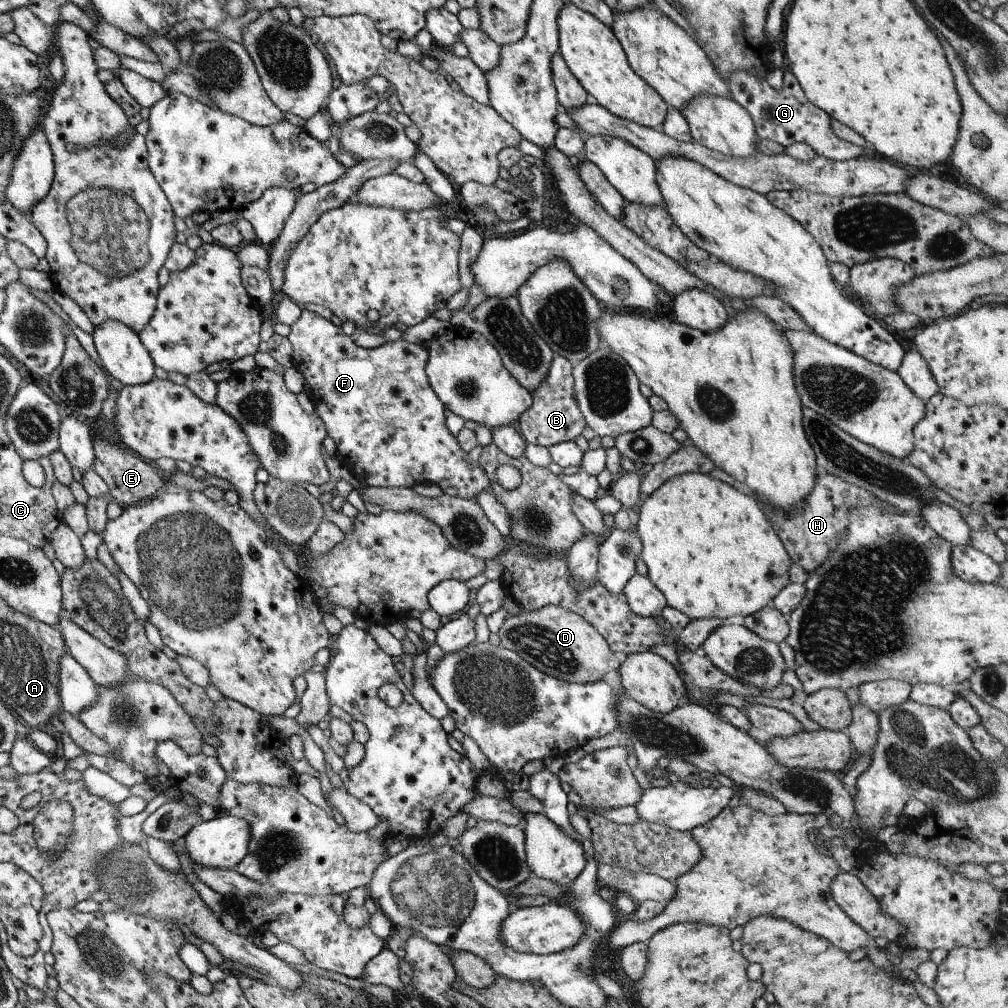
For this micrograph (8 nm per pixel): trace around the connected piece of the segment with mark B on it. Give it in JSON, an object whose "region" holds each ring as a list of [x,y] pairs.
{"region":[[[554,355],[548,378],[544,378],[544,382],[530,393],[532,406],[520,416],[517,424],[526,444],[546,448],[565,441],[574,441],[587,426],[576,401],[572,368],[573,365],[566,358]]]}

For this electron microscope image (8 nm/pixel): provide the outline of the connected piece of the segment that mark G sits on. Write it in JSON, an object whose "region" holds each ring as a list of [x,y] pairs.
{"region":[[[789,69],[784,71],[783,88],[778,91],[772,88],[767,79],[759,79],[740,71],[733,73],[727,80],[731,98],[738,101],[752,117],[755,131],[760,139],[770,139],[782,146],[794,143],[808,143],[818,155],[830,160],[845,161],[877,154],[873,148],[862,148],[856,144],[838,138],[831,127],[831,119],[820,107],[806,98],[798,79]]]}

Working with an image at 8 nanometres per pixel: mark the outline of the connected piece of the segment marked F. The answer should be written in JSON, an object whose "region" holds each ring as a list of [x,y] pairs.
{"region":[[[303,308],[300,318],[290,329],[292,332],[287,338],[293,348],[294,367],[306,379],[305,389],[315,406],[315,414],[322,418],[327,435],[336,443],[336,459],[359,479],[361,485],[412,489],[422,483],[436,484],[446,495],[472,501],[482,492],[491,492],[490,482],[480,464],[470,462],[468,453],[460,448],[447,428],[446,408],[426,376],[428,352],[425,345],[399,339],[366,349],[357,346],[331,320]]]}

